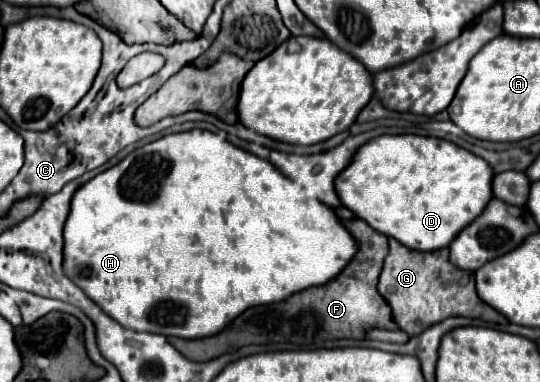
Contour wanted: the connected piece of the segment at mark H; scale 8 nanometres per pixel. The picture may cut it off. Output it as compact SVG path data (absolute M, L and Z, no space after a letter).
M189 130L189 132L177 132L177 134L167 134L155 142L149 142L137 150L133 150L125 160L121 160L119 164L115 164L113 168L109 170L103 170L99 172L95 178L91 178L87 184L83 184L75 194L73 194L73 200L71 200L71 210L69 210L69 216L67 216L67 222L65 222L65 228L63 228L63 240L65 240L65 246L63 246L63 272L71 278L73 284L77 284L107 316L111 316L113 320L117 320L121 326L125 328L131 328L131 330L137 330L137 332L153 332L153 334L163 334L163 336L179 336L179 338L205 338L205 336L213 336L217 332L221 332L235 316L239 316L241 312L245 312L247 308L251 306L261 306L261 304L269 304L269 302L281 302L285 300L287 296L291 296L293 292L299 292L299 290L305 290L309 286L319 286L319 284L325 284L329 282L331 278L335 278L345 266L347 262L353 258L353 254L357 252L357 242L353 240L353 236L349 232L345 232L345 226L339 222L339 218L335 216L333 208L321 204L319 200L311 200L303 194L303 190L299 186L295 186L287 176L283 176L269 160L265 158L259 158L251 152L245 152L241 148L237 148L235 144L231 144L229 140L209 132L209 130Z

